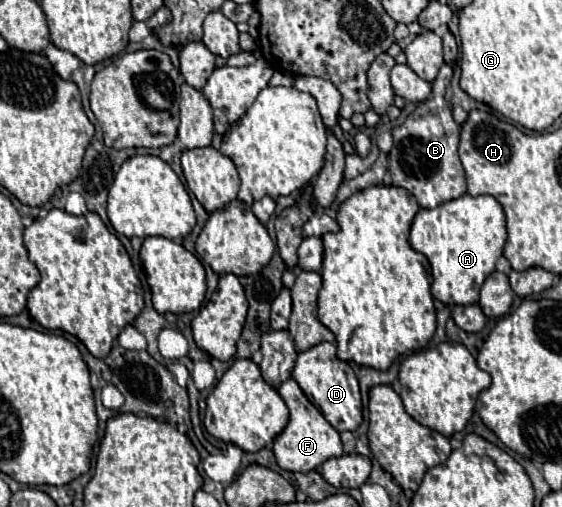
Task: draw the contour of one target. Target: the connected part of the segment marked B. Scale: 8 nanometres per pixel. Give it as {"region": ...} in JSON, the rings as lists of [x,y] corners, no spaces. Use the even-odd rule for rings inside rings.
{"region":[[[442,65],[438,77],[432,83],[432,95],[422,101],[400,127],[392,129],[394,147],[388,153],[392,185],[408,189],[420,203],[420,207],[438,207],[450,199],[456,199],[466,193],[464,169],[458,159],[458,141],[460,127],[452,117],[452,109],[444,99],[446,85],[452,79],[452,65]],[[440,91],[440,99],[434,95]]]}

